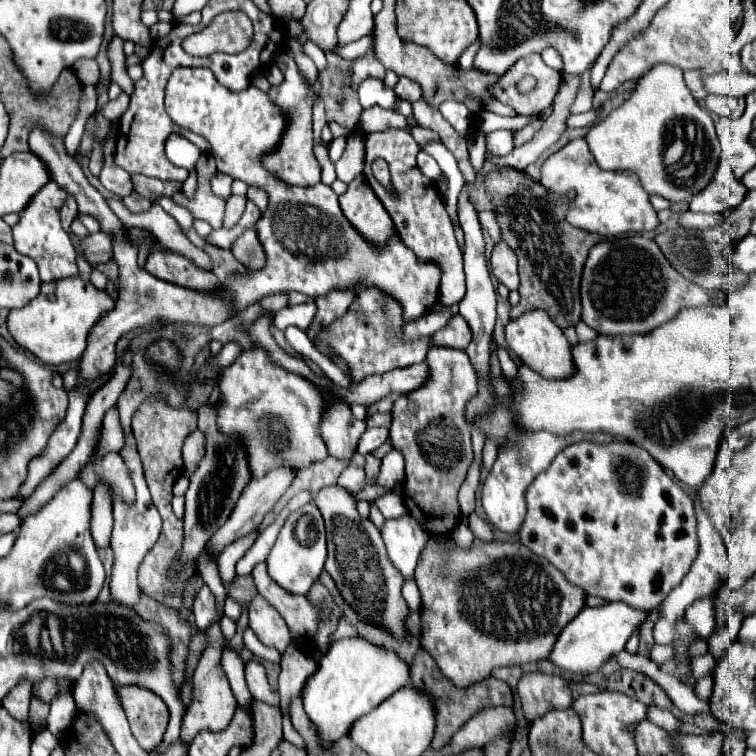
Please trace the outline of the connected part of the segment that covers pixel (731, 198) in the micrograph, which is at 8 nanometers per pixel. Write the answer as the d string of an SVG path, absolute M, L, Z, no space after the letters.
M721 162L711 184L693 196L689 210L691 212L727 212L745 198L747 188L727 170L727 164Z

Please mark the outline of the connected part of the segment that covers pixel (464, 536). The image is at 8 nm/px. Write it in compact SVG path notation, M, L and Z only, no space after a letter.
M459 522L459 524L455 526L455 530L451 532L451 540L453 540L457 546L465 546L465 548L471 548L471 546L473 546L473 534L471 534L471 530L469 530L463 522Z

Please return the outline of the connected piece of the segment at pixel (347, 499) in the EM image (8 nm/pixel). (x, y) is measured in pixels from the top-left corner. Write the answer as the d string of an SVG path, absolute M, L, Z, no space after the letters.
M339 484L319 490L313 502L321 510L325 528L327 528L329 556L325 562L325 570L335 580L343 600L365 622L371 622L377 628L387 630L397 640L405 640L409 636L409 630L407 630L409 606L405 598L401 596L401 588L405 580L399 574L399 570L395 570L391 560L387 558L381 530L369 518L363 518L359 514L353 492L349 492L347 488Z

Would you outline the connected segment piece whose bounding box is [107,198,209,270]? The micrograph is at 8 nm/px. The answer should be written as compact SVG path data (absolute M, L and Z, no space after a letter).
M107 198L107 204L111 206L111 210L119 216L119 220L125 226L129 226L129 228L133 228L133 226L135 228L147 228L149 232L153 232L153 236L157 238L161 248L183 252L183 254L187 254L189 260L193 258L195 264L209 270L207 254L189 242L189 238L183 234L183 230L175 222L175 218L169 216L159 204L153 204L147 212L141 212L141 214L129 212L121 198Z

